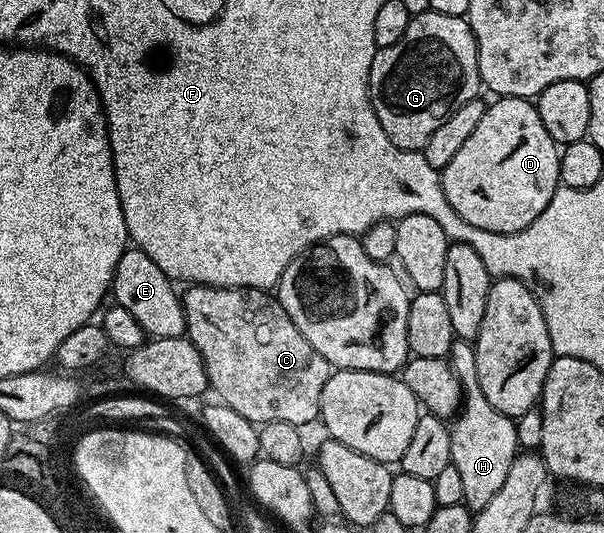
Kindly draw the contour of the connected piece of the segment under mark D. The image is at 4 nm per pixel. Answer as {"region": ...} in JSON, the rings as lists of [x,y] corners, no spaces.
{"region":[[[498,98],[486,107],[480,125],[473,130],[472,136],[448,160],[448,164],[440,172],[440,181],[444,196],[458,215],[468,224],[476,228],[484,228],[497,234],[520,232],[532,224],[548,208],[548,200],[558,191],[558,159],[560,157],[559,143],[548,136],[548,128],[540,121],[538,107],[528,98]]]}

